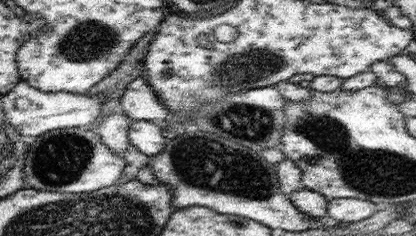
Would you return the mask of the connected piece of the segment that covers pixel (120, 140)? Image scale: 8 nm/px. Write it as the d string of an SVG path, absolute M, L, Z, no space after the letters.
M112 113L96 127L96 132L104 144L121 155L130 144L131 121L132 119L126 113Z

